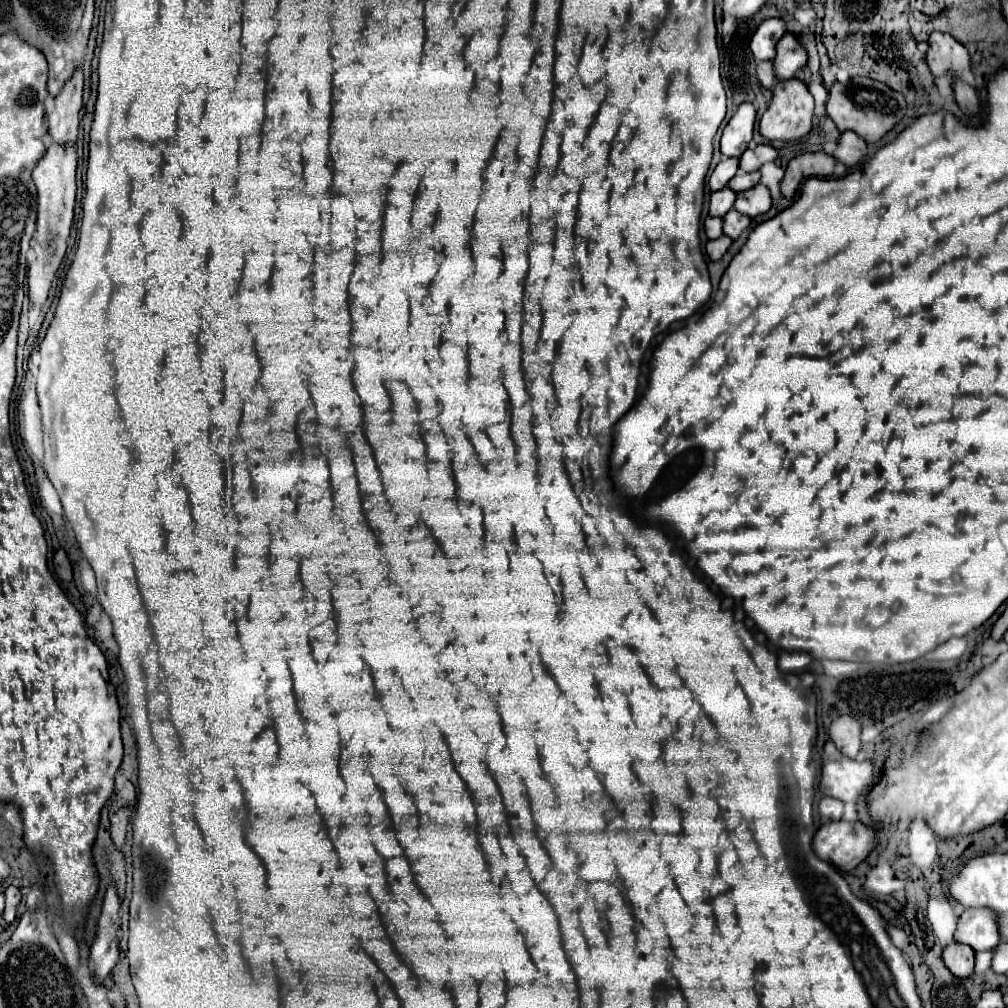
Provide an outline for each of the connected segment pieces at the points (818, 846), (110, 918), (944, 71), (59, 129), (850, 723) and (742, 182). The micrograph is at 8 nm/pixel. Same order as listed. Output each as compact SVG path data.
M822 797L818 811L820 811L820 817L830 819L830 823L822 825L814 835L812 847L814 847L816 855L820 855L824 861L828 861L830 865L834 865L840 871L852 871L856 865L860 865L868 857L868 853L876 845L876 829L872 825L862 825L860 821L856 821L856 823L838 821L842 817L844 803L836 801L832 797Z
M114 883L104 893L104 905L98 919L98 931L94 945L90 947L90 969L94 979L102 983L106 975L116 965L118 951L118 931L120 931L120 897Z
M934 31L928 39L928 53L926 53L926 61L928 67L932 71L934 77L942 77L942 75L950 75L950 77L958 77L962 79L962 73L970 67L970 55L968 51L956 43L950 35Z
M82 67L72 75L68 85L64 85L62 93L54 101L54 111L48 115L48 137L54 143L68 145L78 137L80 123L80 107L82 107Z
M840 715L830 725L830 741L850 759L860 751L860 723L850 715Z
M754 171L754 173L738 173L738 175L732 177L732 181L728 183L728 187L734 193L740 193L740 191L746 191L746 189L754 187L758 181L760 181L760 171Z

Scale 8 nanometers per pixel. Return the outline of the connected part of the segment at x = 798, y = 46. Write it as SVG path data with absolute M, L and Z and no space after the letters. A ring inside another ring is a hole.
M784 33L784 37L776 45L776 51L778 53L774 59L774 69L776 69L778 79L790 79L794 71L806 65L808 53L794 33Z

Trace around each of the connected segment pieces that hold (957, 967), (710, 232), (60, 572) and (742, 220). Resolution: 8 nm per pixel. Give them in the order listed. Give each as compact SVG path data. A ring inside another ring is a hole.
M950 943L944 949L944 963L954 977L966 979L974 973L974 951L968 949L968 945Z
M706 217L704 221L704 231L708 239L716 239L722 235L722 219L720 217Z
M58 549L54 555L54 571L62 581L72 581L72 565L64 549Z
M730 209L730 213L724 215L724 235L728 235L730 239L736 239L748 225L750 225L750 219L738 213L736 209Z

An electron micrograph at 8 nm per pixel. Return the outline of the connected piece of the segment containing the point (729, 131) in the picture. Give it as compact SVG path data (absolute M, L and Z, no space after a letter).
M742 103L736 115L728 121L722 133L722 155L724 157L740 157L752 139L756 109L752 103Z

